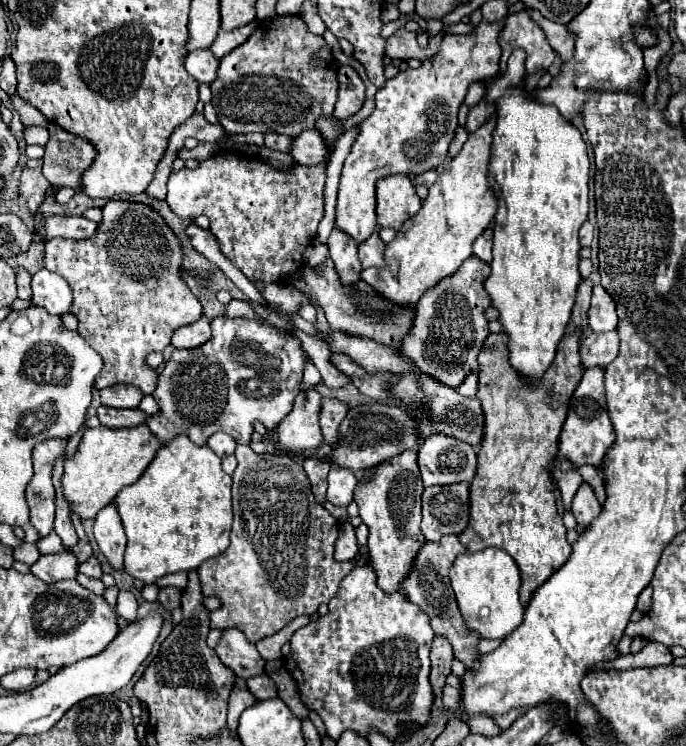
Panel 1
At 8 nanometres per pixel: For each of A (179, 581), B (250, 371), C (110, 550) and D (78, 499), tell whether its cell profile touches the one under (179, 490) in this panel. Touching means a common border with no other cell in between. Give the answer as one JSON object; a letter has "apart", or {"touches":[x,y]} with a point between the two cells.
{"A":{"touches":[171,573]},"B":{"touches":[187,437]},"C":{"touches":[123,533]},"D":{"touches":[140,475]}}

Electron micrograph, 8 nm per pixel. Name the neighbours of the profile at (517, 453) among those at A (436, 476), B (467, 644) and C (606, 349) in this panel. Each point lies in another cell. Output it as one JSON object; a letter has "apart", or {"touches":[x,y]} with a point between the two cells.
{"A":{"touches":[476,465]},"B":{"touches":[462,543]},"C":{"touches":[579,352]}}

